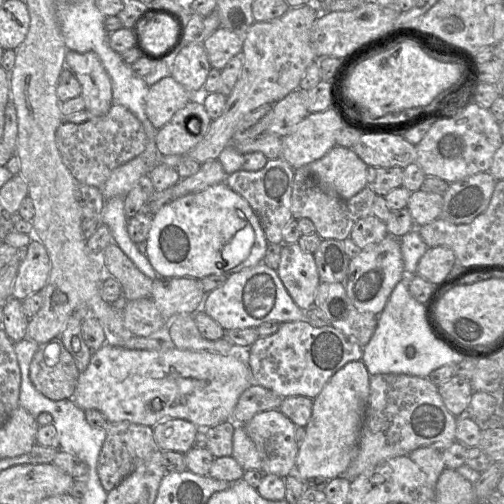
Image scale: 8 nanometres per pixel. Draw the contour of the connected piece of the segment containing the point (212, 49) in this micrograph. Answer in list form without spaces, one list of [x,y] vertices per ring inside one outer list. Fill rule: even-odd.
[[[219,27],[208,36],[202,44],[211,67],[223,69],[232,57],[242,52],[244,35]]]

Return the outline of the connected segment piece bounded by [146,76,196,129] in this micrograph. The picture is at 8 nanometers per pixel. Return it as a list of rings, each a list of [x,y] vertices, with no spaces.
[[[166,76],[149,86],[146,96],[147,116],[153,126],[159,129],[195,97],[195,93],[177,82],[172,76]]]

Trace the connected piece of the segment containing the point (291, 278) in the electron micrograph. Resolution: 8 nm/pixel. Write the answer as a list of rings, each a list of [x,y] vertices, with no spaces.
[[[298,243],[283,244],[276,272],[299,308],[314,306],[320,284],[314,254],[304,251]]]

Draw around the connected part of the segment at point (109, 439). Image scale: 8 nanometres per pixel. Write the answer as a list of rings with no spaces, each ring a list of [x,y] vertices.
[[[128,421],[108,423],[106,439],[102,445],[98,462],[97,474],[105,491],[114,489],[125,477],[138,467],[154,451],[159,450],[150,426],[134,424]]]

